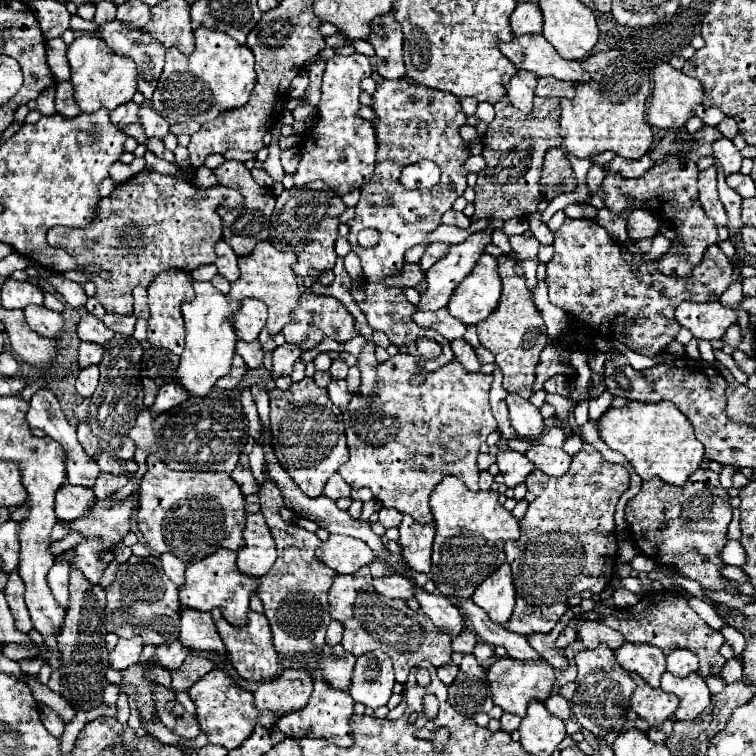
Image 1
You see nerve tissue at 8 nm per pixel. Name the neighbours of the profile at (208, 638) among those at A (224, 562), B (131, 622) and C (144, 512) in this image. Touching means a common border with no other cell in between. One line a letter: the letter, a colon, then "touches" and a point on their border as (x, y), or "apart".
A: touches (195, 609)
B: touches (179, 624)
C: apart

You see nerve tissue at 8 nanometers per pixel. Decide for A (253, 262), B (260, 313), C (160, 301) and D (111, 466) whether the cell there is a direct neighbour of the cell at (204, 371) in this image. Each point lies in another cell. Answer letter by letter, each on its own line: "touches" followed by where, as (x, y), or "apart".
A: touches (231, 299)
B: touches (231, 323)
C: touches (183, 318)
D: apart

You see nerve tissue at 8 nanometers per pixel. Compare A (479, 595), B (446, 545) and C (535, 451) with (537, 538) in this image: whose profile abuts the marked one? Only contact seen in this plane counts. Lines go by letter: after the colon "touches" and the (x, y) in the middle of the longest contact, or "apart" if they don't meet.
A: touches (515, 590)
B: touches (511, 540)
C: touches (555, 475)

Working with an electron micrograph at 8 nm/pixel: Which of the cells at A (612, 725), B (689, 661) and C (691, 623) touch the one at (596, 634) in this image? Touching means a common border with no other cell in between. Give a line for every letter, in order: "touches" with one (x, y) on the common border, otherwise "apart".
A: touches (597, 646)
B: apart
C: touches (613, 629)

